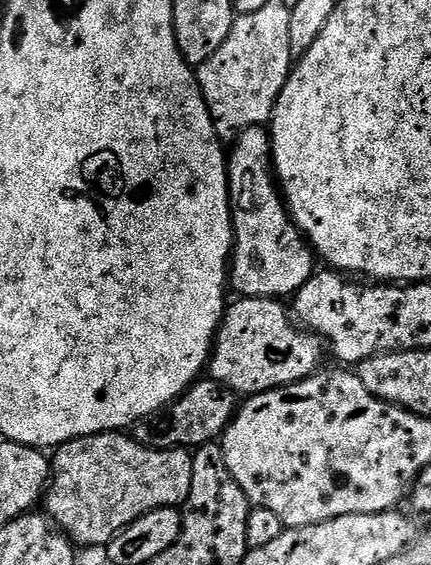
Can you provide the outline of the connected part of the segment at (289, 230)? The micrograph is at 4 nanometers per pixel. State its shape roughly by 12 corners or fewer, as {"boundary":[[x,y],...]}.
{"boundary":[[268,129],[231,156],[253,173],[253,206],[233,215],[232,289],[288,299],[315,254],[269,187]]}

